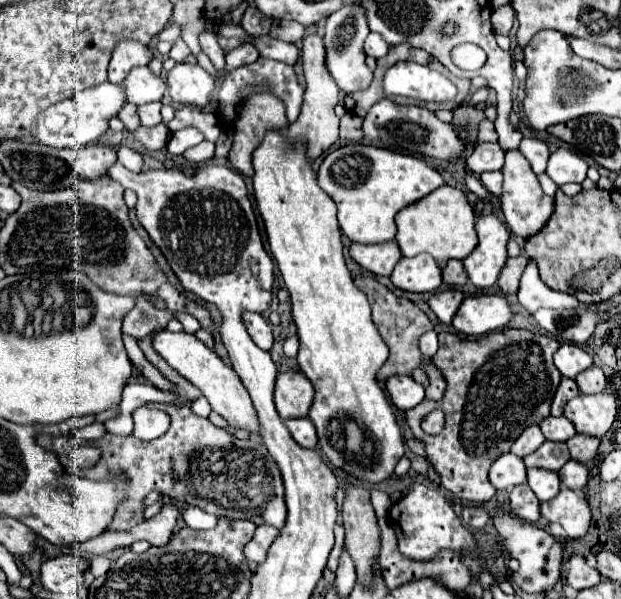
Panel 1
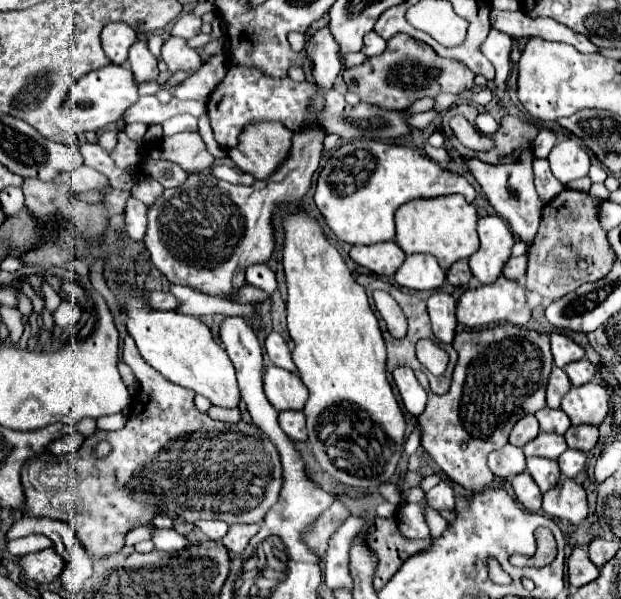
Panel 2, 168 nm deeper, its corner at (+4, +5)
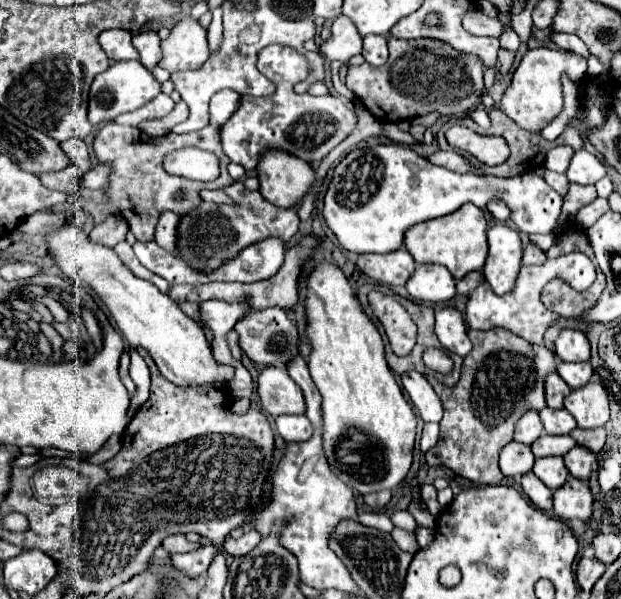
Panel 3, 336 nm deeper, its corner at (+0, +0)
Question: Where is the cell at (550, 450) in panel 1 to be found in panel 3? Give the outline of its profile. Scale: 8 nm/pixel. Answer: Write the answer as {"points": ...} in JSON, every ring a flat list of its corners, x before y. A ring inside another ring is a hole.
{"points":[[543,434,539,436,539,440,531,444,531,450,535,458,545,458,545,456,565,456,573,446,575,446,575,440,571,436]]}

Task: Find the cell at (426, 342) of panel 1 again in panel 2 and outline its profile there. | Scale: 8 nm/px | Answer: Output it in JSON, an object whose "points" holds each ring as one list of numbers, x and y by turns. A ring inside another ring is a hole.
{"points":[[434,291,426,302,433,334,443,343,451,343,457,329,455,299,449,293]]}

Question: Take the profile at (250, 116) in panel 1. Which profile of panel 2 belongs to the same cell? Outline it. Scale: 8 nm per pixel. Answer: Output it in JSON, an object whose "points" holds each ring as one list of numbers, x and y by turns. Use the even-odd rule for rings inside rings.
{"points":[[253,123,241,133,239,145,229,149,227,155,233,159,233,163,241,171,251,173,255,179,269,179,269,175,273,175,281,167,281,163,285,163,285,159,289,159,291,137,293,137,293,133,287,127,283,127,281,123]]}

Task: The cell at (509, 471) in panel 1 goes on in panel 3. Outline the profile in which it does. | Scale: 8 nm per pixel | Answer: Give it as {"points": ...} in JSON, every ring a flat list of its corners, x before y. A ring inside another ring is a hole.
{"points":[[509,442,501,450,499,468,501,468,503,476,507,476,507,478,519,478,519,476,531,472,533,462,535,462,535,456,533,456,533,452,531,452,531,448,527,444]]}

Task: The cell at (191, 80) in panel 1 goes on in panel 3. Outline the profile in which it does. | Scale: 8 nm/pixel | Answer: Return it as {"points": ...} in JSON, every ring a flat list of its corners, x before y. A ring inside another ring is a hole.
{"points":[[189,16,173,26,169,38,161,44,161,48,163,58,159,66,167,72,195,70,201,68,201,64,209,58,207,32]]}

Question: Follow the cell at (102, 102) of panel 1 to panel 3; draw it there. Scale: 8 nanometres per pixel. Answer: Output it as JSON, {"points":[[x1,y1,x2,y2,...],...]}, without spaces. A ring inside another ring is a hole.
{"points":[[139,60,115,62,105,72,95,76,95,80,91,84,91,90,89,90,89,108,87,108,89,112,87,112,87,118,89,118,89,122,93,126,103,124,103,122,111,122,119,114,133,112,139,106,147,104,159,92,161,92,161,84,155,80,155,76,151,72,147,72,147,68,143,68,143,64,139,64]]}

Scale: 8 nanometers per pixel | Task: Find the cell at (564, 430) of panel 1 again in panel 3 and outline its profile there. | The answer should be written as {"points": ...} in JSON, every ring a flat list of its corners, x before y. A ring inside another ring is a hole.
{"points":[[543,408,539,412,541,416,541,422,545,426,545,432,547,434,553,434,553,436,559,436,559,434,569,434,577,424,573,420,573,416,561,408,561,410,553,410,553,408]]}

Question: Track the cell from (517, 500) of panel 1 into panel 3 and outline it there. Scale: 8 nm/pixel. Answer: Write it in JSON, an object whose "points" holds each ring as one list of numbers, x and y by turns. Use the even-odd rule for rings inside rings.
{"points":[[529,472,529,474,525,474,521,478,521,488,529,496,529,500,533,502,535,508,539,508,543,512,551,512,551,508,553,508,553,502,551,502,553,492,533,472]]}

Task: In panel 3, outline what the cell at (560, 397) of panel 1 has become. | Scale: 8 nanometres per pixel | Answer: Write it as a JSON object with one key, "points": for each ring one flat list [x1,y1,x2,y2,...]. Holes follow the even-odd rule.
{"points":[[553,372,547,376,545,380,545,396,547,396,547,406,551,408,563,408,563,400,565,396,571,392,571,388,567,388,565,380]]}

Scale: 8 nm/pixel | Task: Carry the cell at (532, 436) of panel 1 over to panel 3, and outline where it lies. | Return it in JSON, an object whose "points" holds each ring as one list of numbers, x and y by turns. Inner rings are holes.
{"points":[[525,412,515,426,515,440,521,444,533,444,543,434,543,424,537,412]]}

